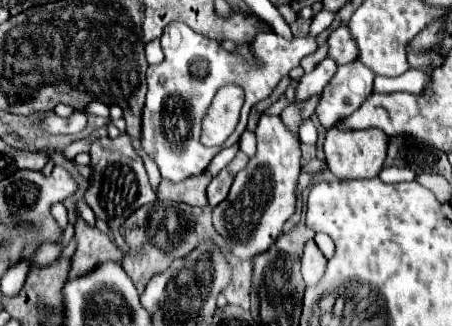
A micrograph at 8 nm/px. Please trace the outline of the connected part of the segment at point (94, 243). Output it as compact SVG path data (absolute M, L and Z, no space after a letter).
M77 217L75 221L75 241L77 241L77 249L71 257L69 277L85 275L103 261L121 263L123 259L123 251L109 239L109 235L85 223L83 217Z

